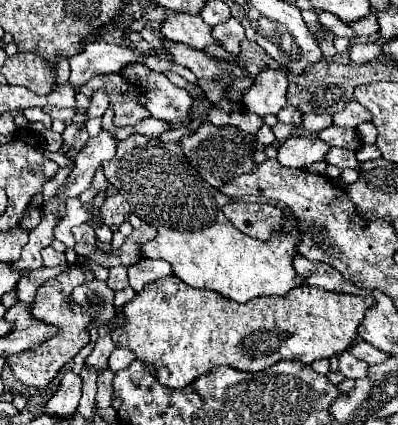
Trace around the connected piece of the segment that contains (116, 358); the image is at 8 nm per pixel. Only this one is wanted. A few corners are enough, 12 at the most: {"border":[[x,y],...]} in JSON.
{"border":[[119,349],[109,357],[111,371],[125,369],[135,359],[133,351]]}

